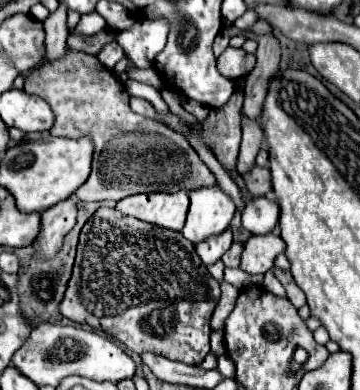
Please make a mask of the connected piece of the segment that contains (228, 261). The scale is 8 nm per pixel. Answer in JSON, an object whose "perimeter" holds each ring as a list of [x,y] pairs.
{"perimeter":[[[233,242],[231,250],[223,256],[223,262],[227,268],[239,268],[239,260],[241,260],[241,252],[243,252],[243,244],[241,242]]]}

